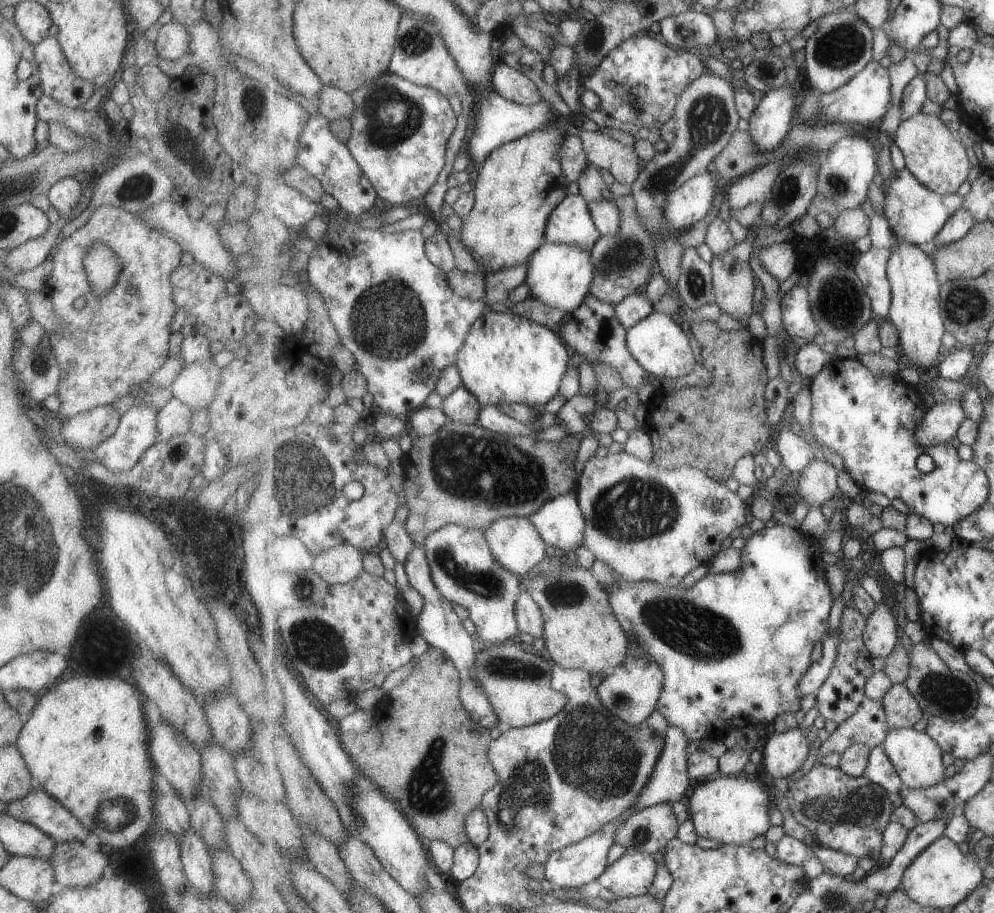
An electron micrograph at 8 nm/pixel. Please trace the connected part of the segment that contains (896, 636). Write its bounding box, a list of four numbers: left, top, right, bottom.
[864,604,902,657]

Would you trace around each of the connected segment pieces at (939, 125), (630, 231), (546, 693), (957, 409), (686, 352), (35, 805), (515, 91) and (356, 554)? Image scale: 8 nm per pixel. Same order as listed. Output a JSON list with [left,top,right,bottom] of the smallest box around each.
[[894,112,972,194],[590,194,658,307],[473,638,568,728],[917,398,968,446],[627,311,695,383],[6,787,90,843],[492,63,543,105],[314,544,364,586]]

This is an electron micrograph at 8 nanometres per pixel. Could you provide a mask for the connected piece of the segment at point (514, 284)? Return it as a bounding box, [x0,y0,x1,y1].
[482,262,529,306]

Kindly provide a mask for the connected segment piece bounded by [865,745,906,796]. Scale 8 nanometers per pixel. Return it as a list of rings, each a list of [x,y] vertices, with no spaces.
[[[882,745],[872,750],[865,776],[894,796],[906,787]]]

